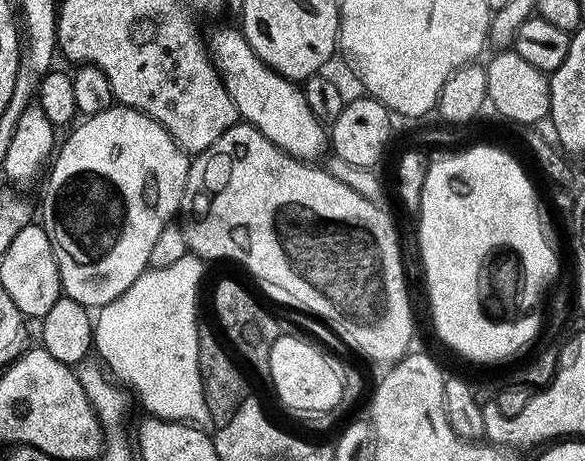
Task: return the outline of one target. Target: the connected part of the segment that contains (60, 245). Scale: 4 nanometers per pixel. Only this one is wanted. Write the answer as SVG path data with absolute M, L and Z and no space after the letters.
M115 104L104 112L83 117L81 121L69 131L71 134L67 136L66 143L63 146L61 143L53 155L52 165L48 170L50 179L46 182L46 195L42 198L40 225L48 232L48 240L52 240L52 252L56 252L56 264L60 268L63 295L87 308L101 308L116 300L124 292L128 292L128 288L132 288L132 284L136 284L136 280L150 266L152 248L160 237L160 232L164 232L164 228L171 225L179 213L192 158L179 148L174 137L160 123L149 118L144 112L132 109L131 106Z

